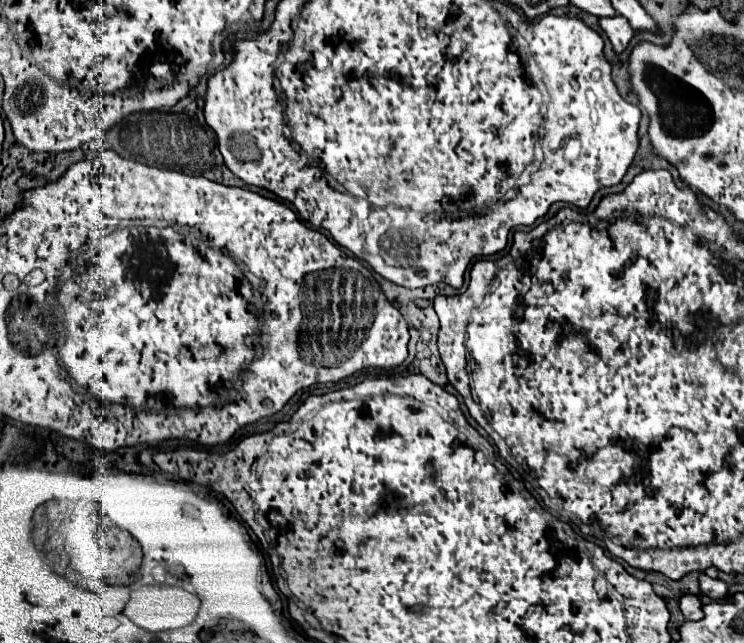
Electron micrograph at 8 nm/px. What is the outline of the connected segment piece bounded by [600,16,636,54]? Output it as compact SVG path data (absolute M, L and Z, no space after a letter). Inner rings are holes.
M614 16L614 18L600 20L600 26L608 34L616 54L622 54L628 48L628 44L634 38L634 34L636 34L634 28L628 24L628 20L624 16Z

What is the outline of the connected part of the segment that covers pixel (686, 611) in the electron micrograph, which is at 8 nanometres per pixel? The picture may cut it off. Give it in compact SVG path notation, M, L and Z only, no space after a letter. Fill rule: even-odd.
M694 594L682 596L680 598L680 610L682 610L682 614L684 614L686 620L702 620L704 618L700 596L694 596Z

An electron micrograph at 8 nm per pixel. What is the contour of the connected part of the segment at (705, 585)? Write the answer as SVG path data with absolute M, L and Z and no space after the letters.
M700 574L700 590L712 600L728 598L728 584L720 578L710 578L708 574Z

